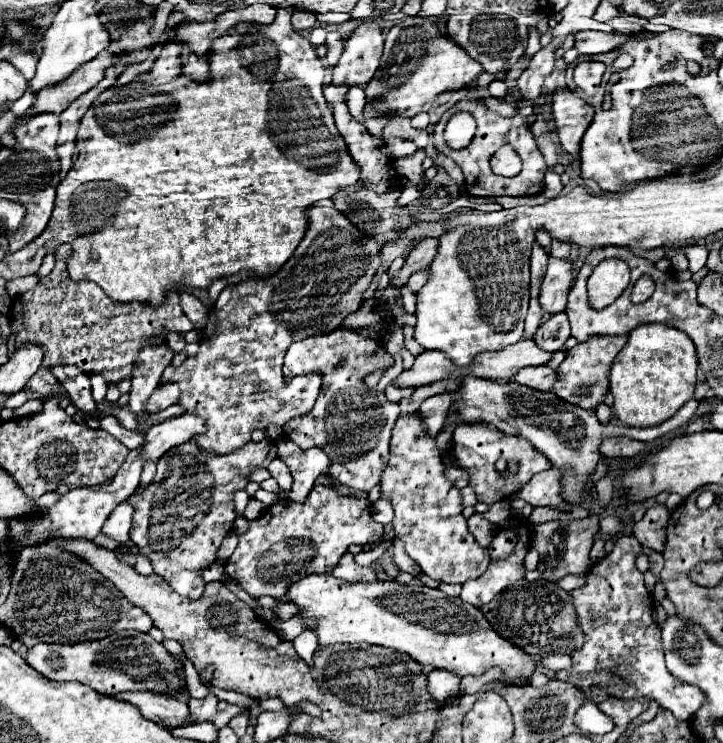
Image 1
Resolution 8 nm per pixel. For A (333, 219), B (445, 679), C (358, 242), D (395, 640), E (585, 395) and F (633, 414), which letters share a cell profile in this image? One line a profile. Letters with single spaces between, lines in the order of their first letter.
A C
B
D
E
F

